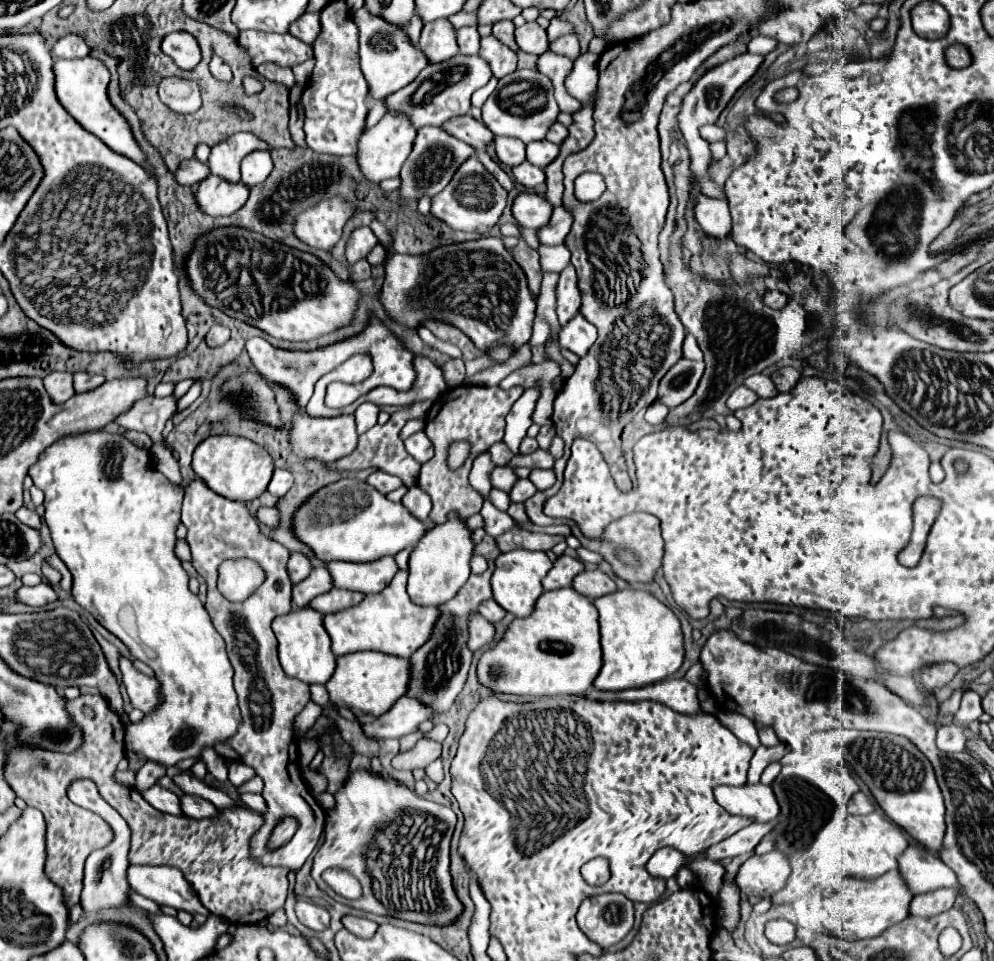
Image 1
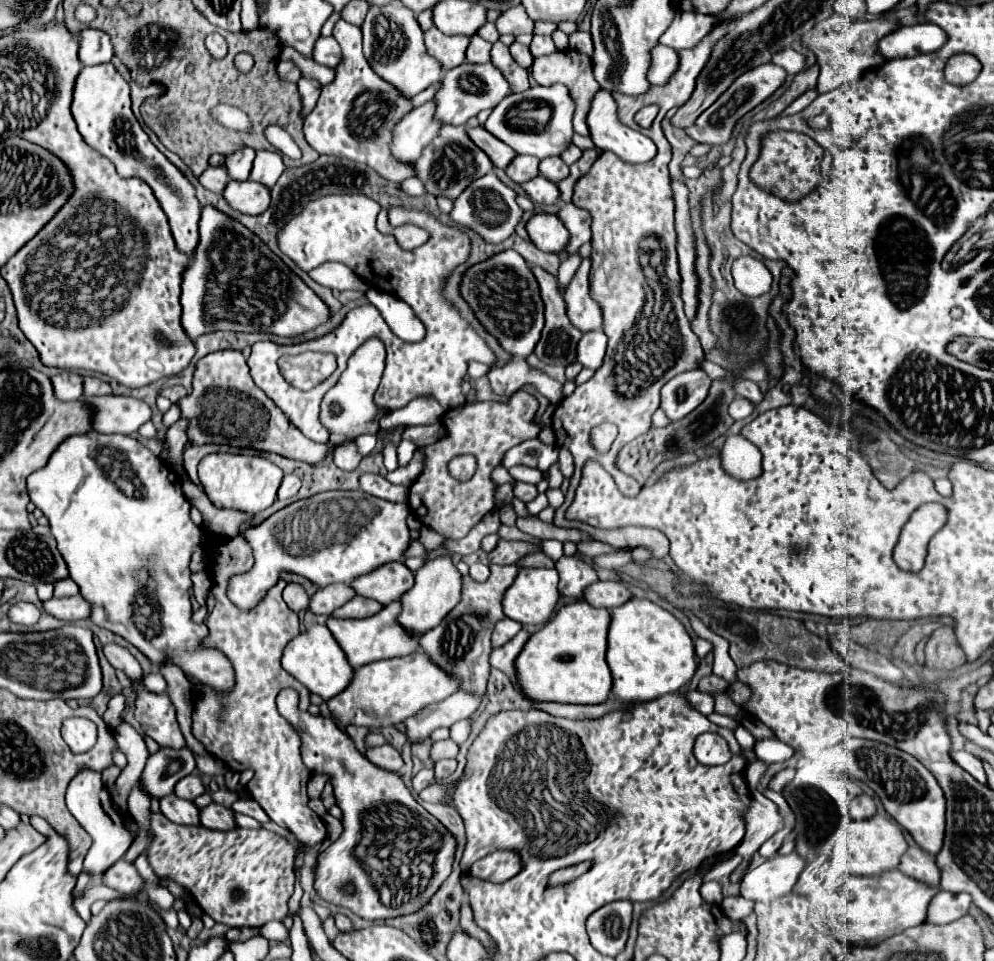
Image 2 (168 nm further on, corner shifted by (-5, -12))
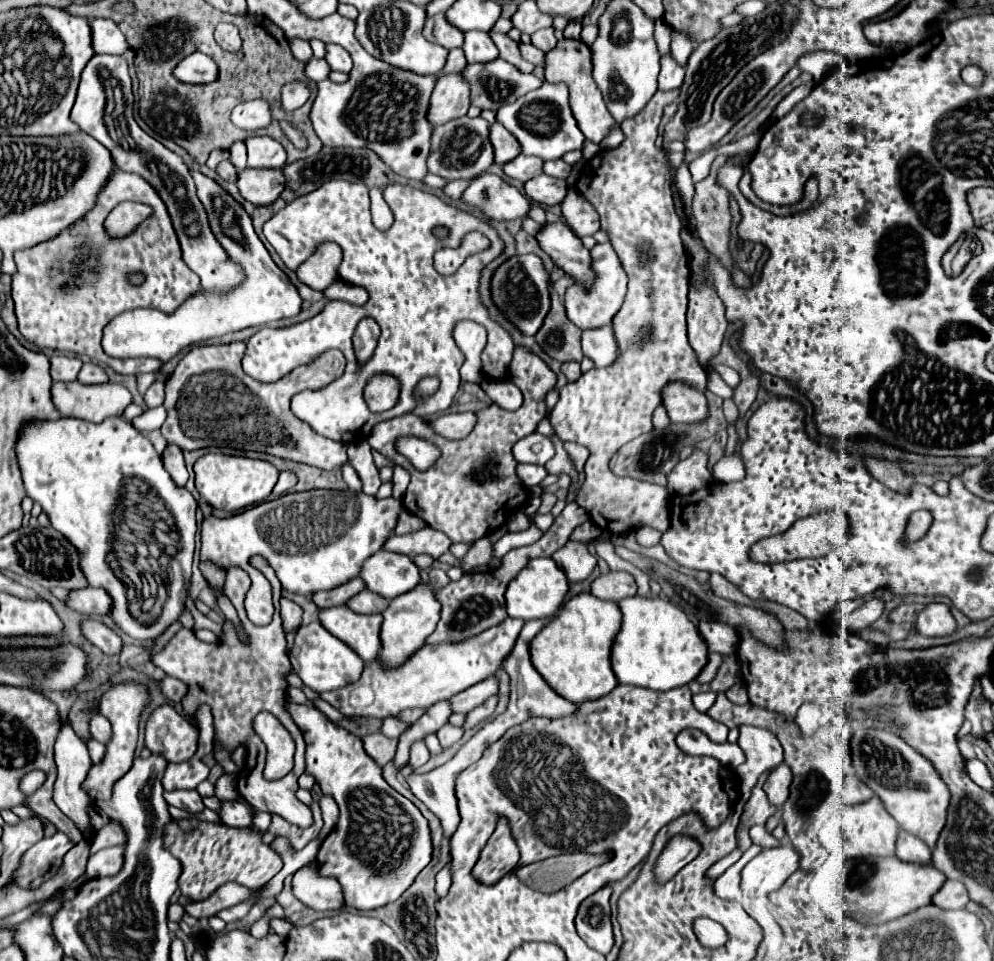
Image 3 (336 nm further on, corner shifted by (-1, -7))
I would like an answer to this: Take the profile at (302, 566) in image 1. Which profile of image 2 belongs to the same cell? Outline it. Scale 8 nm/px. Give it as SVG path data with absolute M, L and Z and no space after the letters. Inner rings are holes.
M289 582L287 588L283 590L283 600L287 602L287 606L291 610L307 610L307 604L309 604L309 596L305 592L305 588L297 582Z

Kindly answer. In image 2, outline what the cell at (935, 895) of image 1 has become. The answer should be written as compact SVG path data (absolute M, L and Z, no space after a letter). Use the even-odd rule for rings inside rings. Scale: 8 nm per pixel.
M937 892L929 904L927 910L927 922L929 924L949 924L961 916L967 914L971 906L971 896L961 892L961 894L953 894L953 892Z

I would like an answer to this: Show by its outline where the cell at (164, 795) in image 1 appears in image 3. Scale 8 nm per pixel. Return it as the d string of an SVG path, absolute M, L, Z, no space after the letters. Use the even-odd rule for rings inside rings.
M189 789L167 791L163 797L165 797L165 801L167 801L169 805L179 807L179 809L185 809L185 811L189 811L189 813L199 813L199 811L205 809L205 805L203 805L203 801L201 801L201 795L199 795L195 789L193 789L193 791L189 791Z

